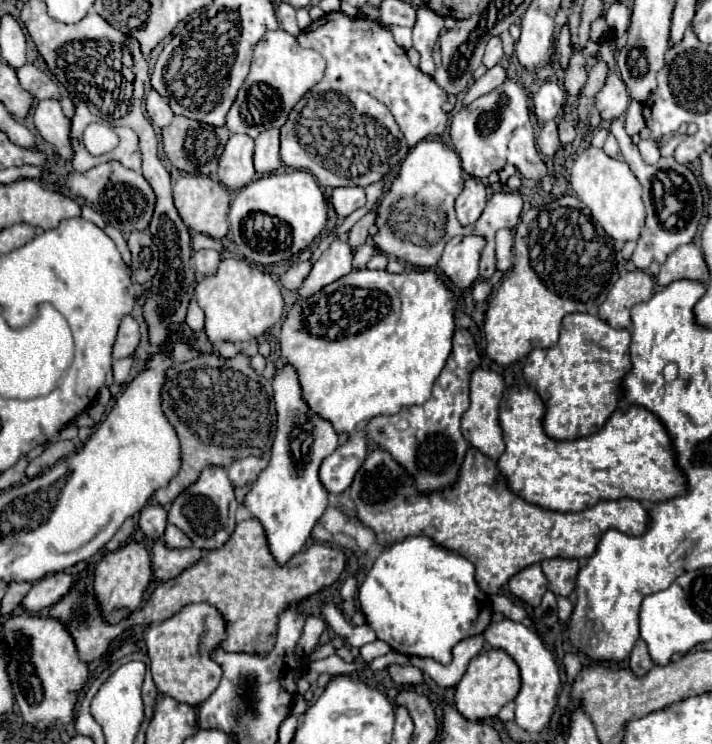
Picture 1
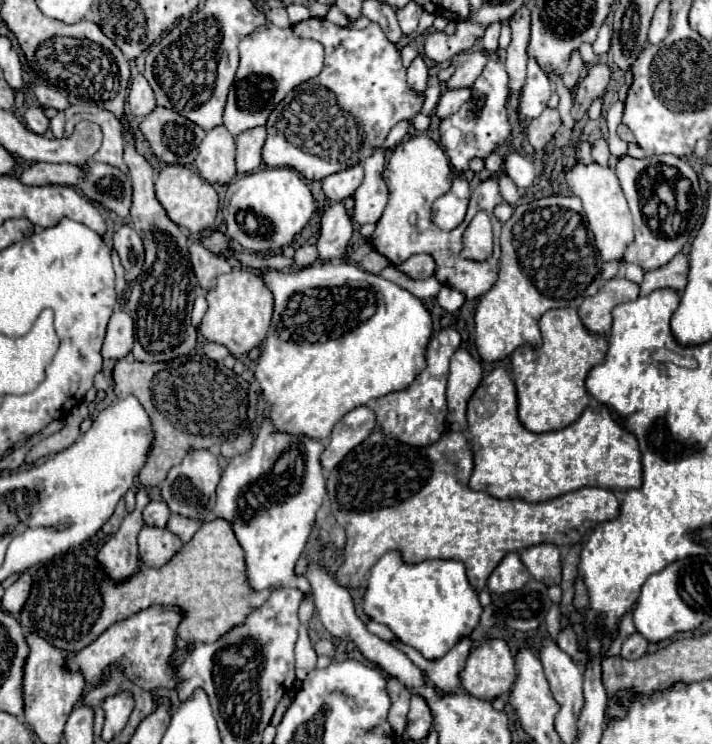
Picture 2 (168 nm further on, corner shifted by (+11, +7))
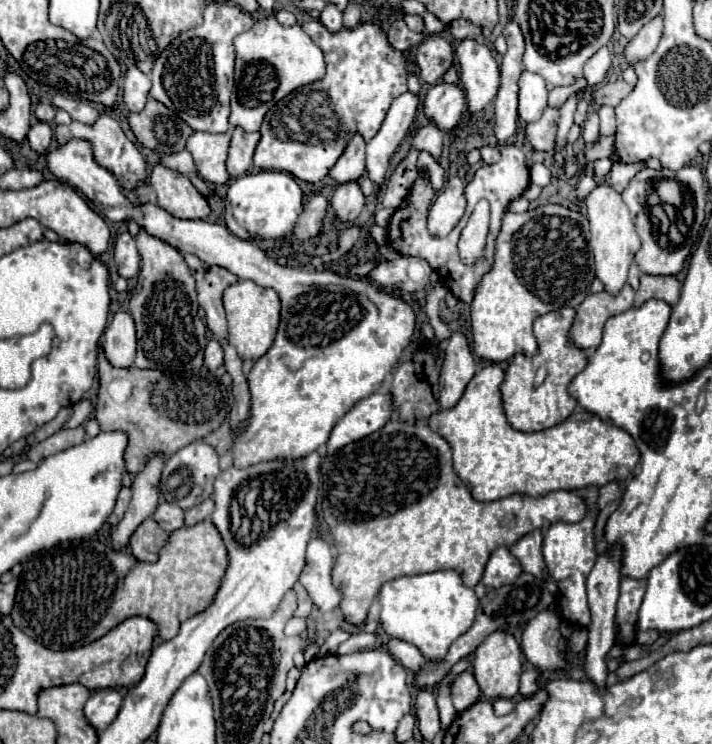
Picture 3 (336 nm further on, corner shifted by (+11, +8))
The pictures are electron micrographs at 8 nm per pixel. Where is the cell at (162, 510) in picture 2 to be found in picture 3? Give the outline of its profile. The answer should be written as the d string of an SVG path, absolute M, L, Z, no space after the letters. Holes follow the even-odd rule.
M161 502L153 514L153 520L167 532L173 532L177 528L183 526L183 516L185 512L177 506L177 504L169 504L169 502Z

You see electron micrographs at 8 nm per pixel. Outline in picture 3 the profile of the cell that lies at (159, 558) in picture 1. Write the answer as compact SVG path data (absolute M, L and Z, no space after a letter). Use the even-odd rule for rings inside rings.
M147 518L131 536L129 540L129 548L131 554L137 560L145 560L145 562L155 562L157 560L157 552L161 550L161 546L167 542L169 532L161 530L161 526L157 526L157 522L153 518Z

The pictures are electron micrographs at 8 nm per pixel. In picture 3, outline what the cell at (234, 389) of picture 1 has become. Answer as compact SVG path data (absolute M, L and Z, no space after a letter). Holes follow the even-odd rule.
M101 354L95 420L103 432L119 430L127 434L125 468L137 474L145 468L153 452L161 450L165 456L175 454L189 442L201 440L205 434L217 430L225 420L225 406L219 382L207 370L199 374L165 376L159 370L113 368Z

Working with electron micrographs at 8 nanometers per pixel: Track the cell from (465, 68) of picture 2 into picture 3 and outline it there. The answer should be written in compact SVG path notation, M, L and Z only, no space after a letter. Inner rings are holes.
M409 74L409 92L421 98L423 114L443 134L451 132L459 124L459 118L465 108L465 94L459 86L439 82L425 94L419 94L419 80L415 74Z

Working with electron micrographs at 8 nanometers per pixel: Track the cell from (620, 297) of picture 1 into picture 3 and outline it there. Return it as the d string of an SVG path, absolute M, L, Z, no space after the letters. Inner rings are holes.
M629 284L623 286L617 298L613 298L607 292L587 296L577 310L577 316L569 330L569 340L581 350L595 350L601 344L605 322L611 316L627 312L633 306L633 298L635 292Z

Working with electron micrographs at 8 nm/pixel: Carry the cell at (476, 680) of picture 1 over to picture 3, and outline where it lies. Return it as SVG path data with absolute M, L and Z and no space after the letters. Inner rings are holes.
M493 632L489 634L483 644L475 652L475 662L473 662L473 674L475 680L483 692L485 698L497 700L497 698L515 698L519 692L519 678L523 672L523 662L521 662L521 648L519 642L515 640L513 634L509 632Z

